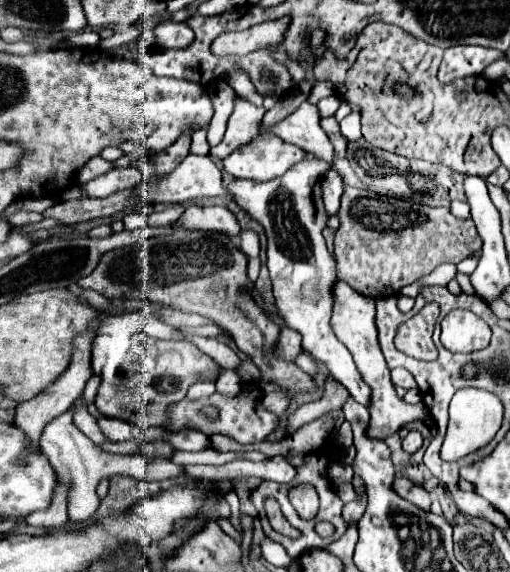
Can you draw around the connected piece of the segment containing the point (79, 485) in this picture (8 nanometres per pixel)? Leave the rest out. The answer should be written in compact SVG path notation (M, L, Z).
M79 398L66 413L62 413L62 415L54 417L52 421L48 421L46 427L44 427L44 431L42 431L42 435L40 435L40 449L50 459L50 465L56 469L58 477L70 489L70 497L68 497L68 515L70 515L70 521L82 523L82 521L88 521L96 513L96 509L100 505L100 499L96 495L96 487L98 487L98 483L102 479L110 479L110 477L114 477L118 473L128 473L130 477L154 479L154 481L184 477L184 467L176 465L172 461L170 463L152 463L150 465L146 459L142 459L142 455L110 455L110 453L100 451L72 423L72 413L78 403L87 405L82 398Z

